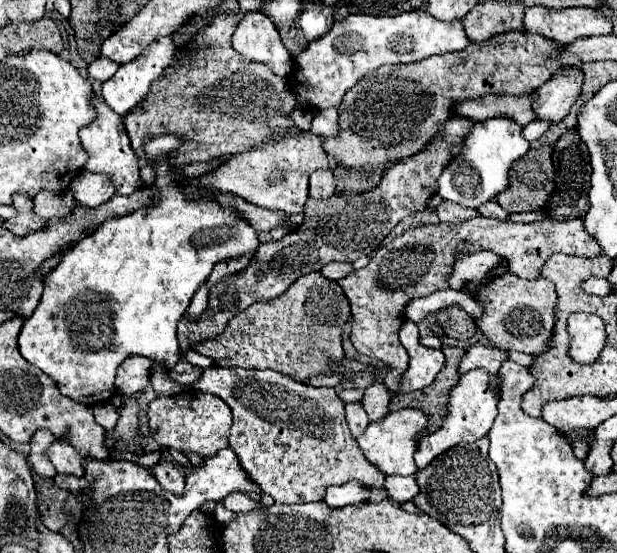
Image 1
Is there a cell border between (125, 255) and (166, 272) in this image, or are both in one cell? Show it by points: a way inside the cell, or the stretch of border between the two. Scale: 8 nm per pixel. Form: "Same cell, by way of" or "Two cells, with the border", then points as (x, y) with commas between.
Same cell, by way of (149, 256)

